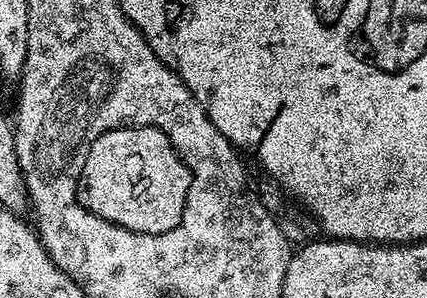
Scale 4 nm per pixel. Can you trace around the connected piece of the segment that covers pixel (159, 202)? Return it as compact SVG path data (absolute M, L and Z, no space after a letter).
M110 129L96 139L96 142L86 152L85 163L82 165L79 202L84 204L89 212L113 217L117 225L137 233L164 234L166 231L177 229L183 219L192 176L190 169L179 159L171 141L168 138L164 141L166 147L162 147L162 143L156 143L156 147L152 147L154 155L144 155L144 159L148 157L148 161L152 159L152 165L144 163L142 159L136 161L136 175L132 175L122 189L122 181L108 181L108 173L102 173L104 175L102 181L100 181L100 173L90 173L90 175L98 175L98 179L94 179L94 177L88 179L88 167L92 169L92 165L98 167L100 163L108 161L102 157L106 157L108 151L114 149L108 145L108 143L114 143L114 139L112 141L108 139L110 134L112 137L116 135L116 149L122 151L122 129Z

